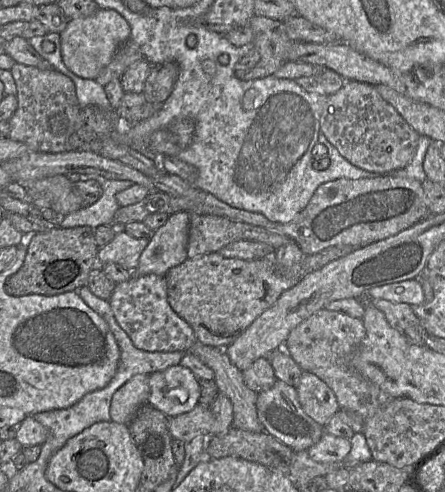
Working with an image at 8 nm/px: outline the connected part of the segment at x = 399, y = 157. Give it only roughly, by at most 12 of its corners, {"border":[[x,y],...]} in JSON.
{"border":[[374,86],[327,98],[320,132],[351,164],[407,166],[417,133]]}

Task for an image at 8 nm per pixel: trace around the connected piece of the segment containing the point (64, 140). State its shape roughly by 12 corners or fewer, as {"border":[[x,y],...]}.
{"border":[[15,63],[8,138],[71,151],[81,110],[73,81]]}

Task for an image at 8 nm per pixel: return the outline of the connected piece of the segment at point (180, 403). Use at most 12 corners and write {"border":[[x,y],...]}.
{"border":[[190,369],[149,375],[148,404],[168,418],[199,404]]}

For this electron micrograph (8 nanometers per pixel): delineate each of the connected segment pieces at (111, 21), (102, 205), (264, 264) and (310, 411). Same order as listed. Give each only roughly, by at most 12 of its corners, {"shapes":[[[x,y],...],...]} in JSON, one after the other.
{"shapes":[[[99,8],[60,33],[65,66],[95,80],[131,28]],[[105,179],[99,202],[65,215],[58,227],[113,224],[116,194],[133,184]],[[333,246],[290,268],[218,252],[169,269],[171,308],[226,348]],[[302,372],[304,412],[323,427],[340,410],[333,390]]]}

